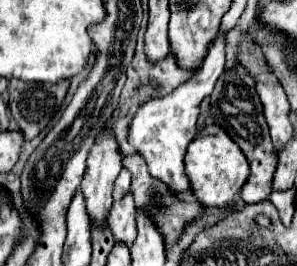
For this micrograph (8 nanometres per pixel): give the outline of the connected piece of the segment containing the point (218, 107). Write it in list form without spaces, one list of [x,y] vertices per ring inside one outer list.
[[[236,63],[232,69],[224,69],[224,73],[220,75],[220,81],[216,81],[214,91],[210,93],[210,113],[214,121],[238,143],[238,147],[242,149],[242,153],[250,163],[250,175],[240,191],[240,197],[246,203],[266,201],[270,195],[272,173],[276,169],[278,159],[270,139],[268,123],[264,119],[264,107],[256,91],[256,79],[240,63]]]

